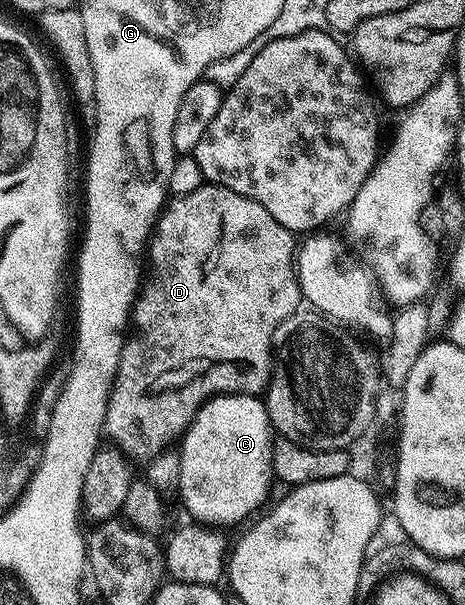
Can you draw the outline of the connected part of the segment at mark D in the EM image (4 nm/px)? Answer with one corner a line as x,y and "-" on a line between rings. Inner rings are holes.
203,182
196,193
188,193
188,197
174,197
167,202
158,217
154,234
148,244
148,274
140,287
140,294
132,308
132,327
139,331
135,339
127,338
122,345
122,359
118,362
118,374
114,377
114,385
110,388
104,431
111,435
113,444
131,460
149,461
154,455
167,448
171,442
181,440
187,427
193,423
196,413
215,395
257,395
265,392
270,383
272,370
272,348
270,339
276,329
289,315
299,310
303,302
302,291
298,288
296,276
296,235
284,229
264,205
244,197
240,193
232,193
232,189
221,187
215,183

